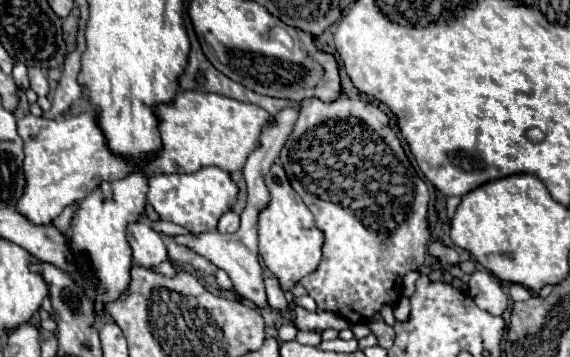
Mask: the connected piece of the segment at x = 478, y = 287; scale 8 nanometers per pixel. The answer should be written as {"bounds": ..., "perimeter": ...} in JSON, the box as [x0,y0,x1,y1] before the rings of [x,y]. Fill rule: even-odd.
{"bounds":[469,270,507,316],"perimeter":[[[475,270],[471,274],[469,280],[469,296],[473,298],[473,302],[493,314],[493,316],[501,316],[507,310],[507,296],[501,288],[501,284],[487,272],[487,270]]]}

